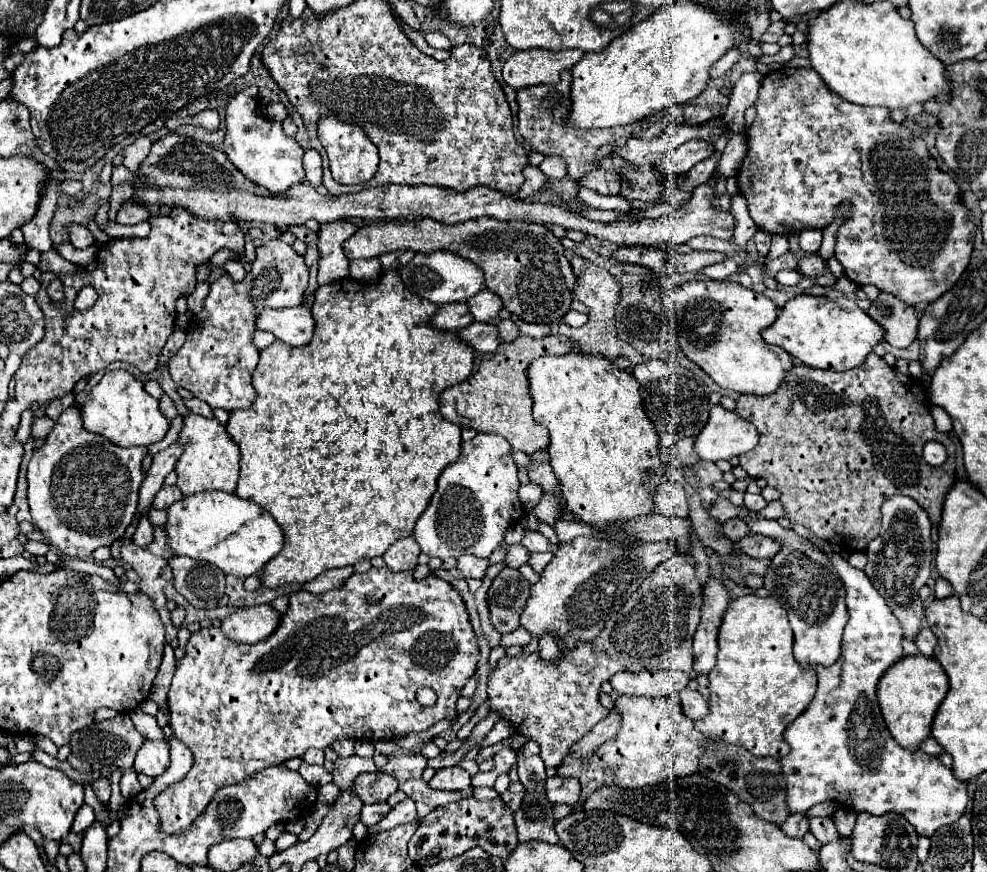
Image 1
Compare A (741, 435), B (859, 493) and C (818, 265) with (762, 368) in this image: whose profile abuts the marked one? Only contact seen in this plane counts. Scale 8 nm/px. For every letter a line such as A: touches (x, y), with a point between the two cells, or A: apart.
A: apart
B: touches (773, 393)
C: apart

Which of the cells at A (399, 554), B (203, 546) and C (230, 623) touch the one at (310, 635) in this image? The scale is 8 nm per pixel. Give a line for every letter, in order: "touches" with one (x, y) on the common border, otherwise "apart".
A: touches (397, 571)
B: apart
C: touches (249, 643)

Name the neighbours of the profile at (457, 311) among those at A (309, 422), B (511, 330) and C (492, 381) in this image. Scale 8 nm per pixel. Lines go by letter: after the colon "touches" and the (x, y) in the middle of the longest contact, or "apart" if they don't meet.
A: touches (440, 327)
B: apart
C: apart

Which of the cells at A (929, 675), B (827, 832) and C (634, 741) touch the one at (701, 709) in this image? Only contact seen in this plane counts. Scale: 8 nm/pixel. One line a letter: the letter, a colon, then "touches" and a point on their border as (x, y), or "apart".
A: apart
B: apart
C: touches (682, 709)

